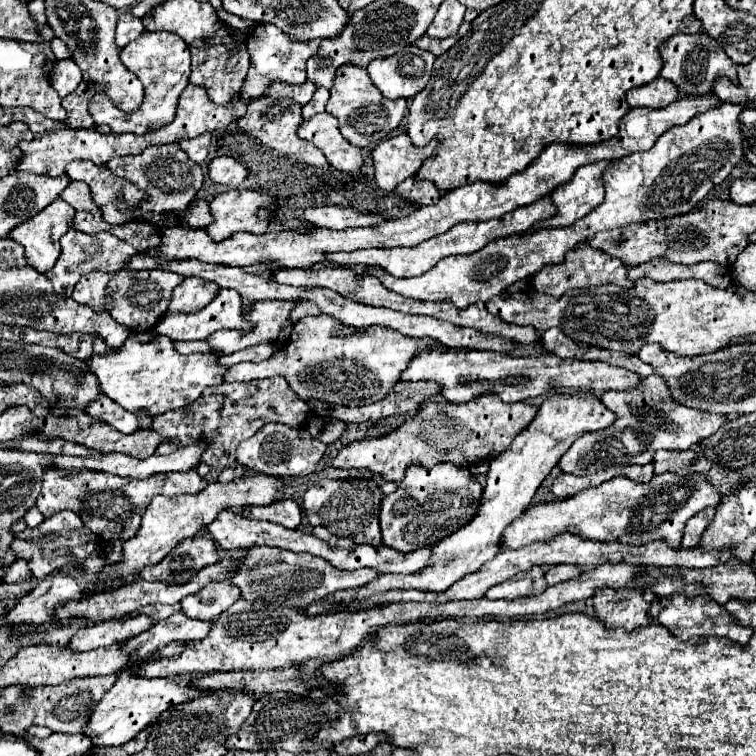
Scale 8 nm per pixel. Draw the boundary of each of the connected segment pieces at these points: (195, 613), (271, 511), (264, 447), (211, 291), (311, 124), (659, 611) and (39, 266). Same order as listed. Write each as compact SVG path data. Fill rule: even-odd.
M211 582L197 594L189 594L181 600L181 608L189 618L215 620L221 612L239 600L239 588L227 582Z
M277 500L269 506L245 506L243 516L275 522L285 528L297 528L301 524L301 506L295 500Z
M265 424L257 430L255 436L243 440L237 448L237 464L247 470L275 476L305 476L315 470L321 456L325 454L325 444L317 438L311 438L305 428L289 428L285 424Z
M185 278L175 290L165 314L173 312L187 312L193 314L195 310L205 308L215 296L219 294L219 286L215 282L207 282L201 278Z
M321 112L297 128L297 134L309 142L313 142L329 160L329 164L343 172L357 172L363 166L361 148L351 146L337 128L337 118Z
M701 594L697 598L685 598L685 596L655 598L651 602L649 614L653 618L657 618L659 624L669 628L683 642L693 636L729 636L733 642L743 646L749 642L751 634L755 632L751 626L737 626L737 622L733 622L733 616L729 616L723 610L723 606L717 606L717 602L709 602L709 598L705 598L705 594Z
M57 198L53 206L47 206L29 222L9 232L9 238L25 248L27 264L33 266L39 274L45 274L51 270L53 262L57 262L57 254L61 250L59 238L71 228L73 214L73 206Z

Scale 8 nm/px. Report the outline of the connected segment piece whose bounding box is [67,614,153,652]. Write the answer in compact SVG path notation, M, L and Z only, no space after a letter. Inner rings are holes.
M139 614L139 616L133 616L125 622L103 622L103 624L97 624L97 626L87 626L87 628L81 628L67 646L73 646L73 650L81 650L81 652L87 652L87 650L95 650L95 648L105 648L105 646L111 646L113 642L121 642L121 638L131 638L131 636L137 636L139 632L147 630L149 626L153 626L153 620Z

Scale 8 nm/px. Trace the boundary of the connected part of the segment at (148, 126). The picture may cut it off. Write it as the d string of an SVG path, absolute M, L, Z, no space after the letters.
M145 30L141 38L129 42L121 50L121 62L143 82L145 86L145 98L139 110L135 112L123 112L119 110L109 98L95 96L93 102L89 104L89 114L93 116L95 124L109 126L113 132L135 132L135 134L145 134L153 128L159 128L175 118L175 108L179 94L185 90L189 84L189 74L191 74L191 58L189 58L189 46L179 38L177 34L169 32L149 32Z

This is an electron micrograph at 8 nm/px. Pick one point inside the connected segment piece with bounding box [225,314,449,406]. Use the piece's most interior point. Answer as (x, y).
(360, 369)

